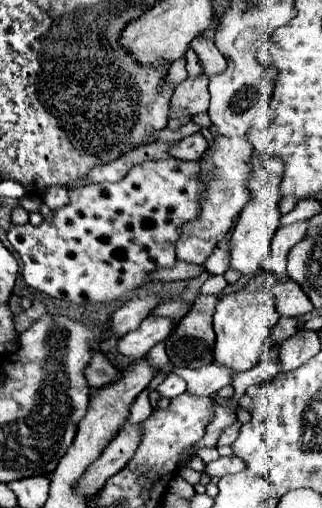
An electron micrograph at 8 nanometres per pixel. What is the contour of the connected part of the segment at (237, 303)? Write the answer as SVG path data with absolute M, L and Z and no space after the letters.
M262 273L252 279L244 289L224 295L214 313L214 331L216 331L216 345L214 345L214 363L224 365L232 371L248 371L252 369L262 353L272 343L270 333L278 323L278 315L274 309L274 299L268 293L268 287L278 283L272 273Z

